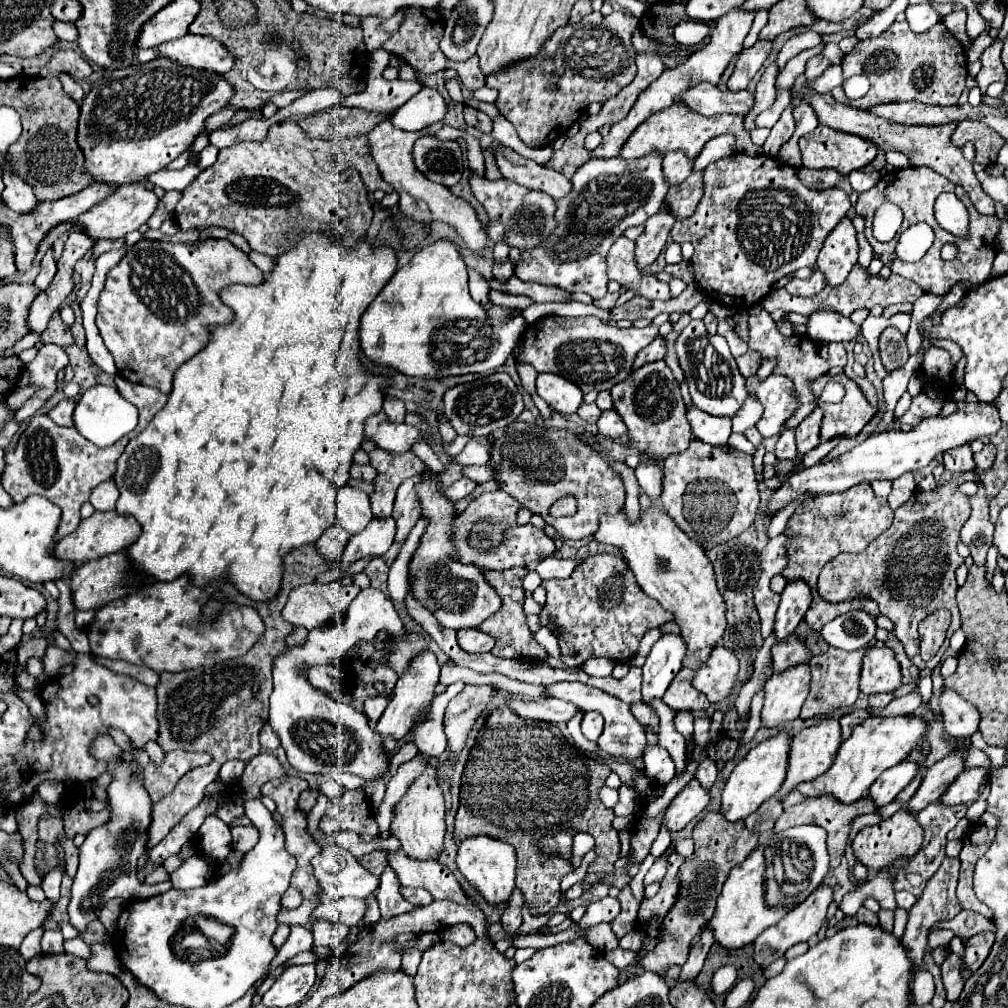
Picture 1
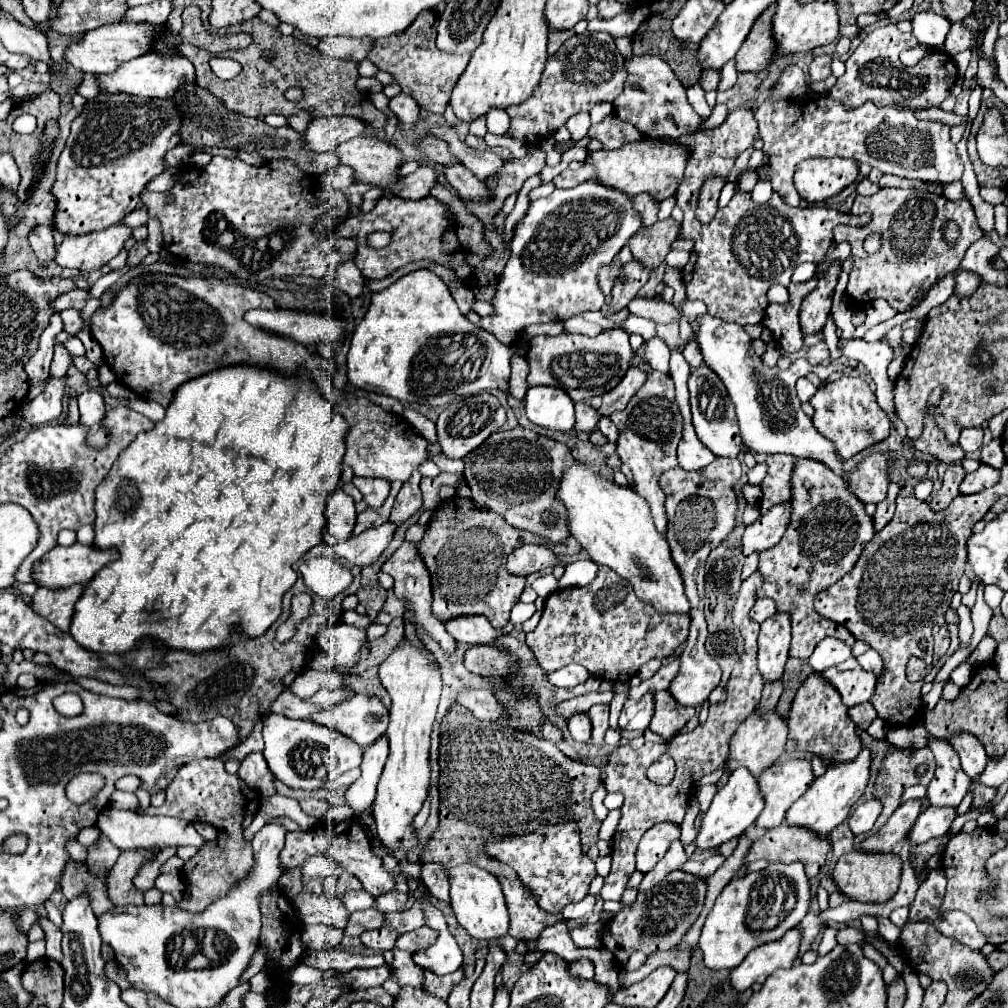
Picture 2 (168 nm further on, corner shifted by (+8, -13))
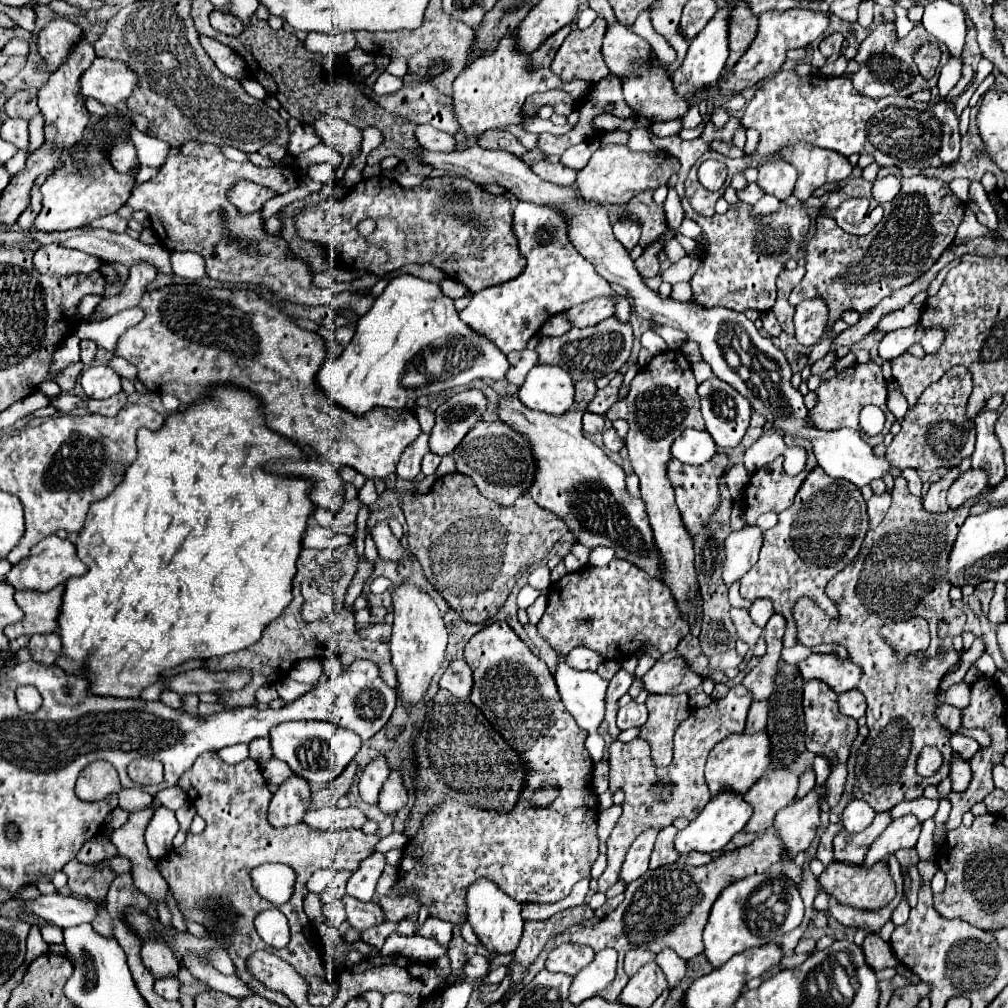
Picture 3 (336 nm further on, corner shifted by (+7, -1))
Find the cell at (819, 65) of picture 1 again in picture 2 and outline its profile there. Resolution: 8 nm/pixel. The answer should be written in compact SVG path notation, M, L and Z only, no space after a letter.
M820 54L812 60L810 64L810 80L812 82L818 82L818 80L824 80L832 74L830 70L830 64L832 64L832 56L830 54Z

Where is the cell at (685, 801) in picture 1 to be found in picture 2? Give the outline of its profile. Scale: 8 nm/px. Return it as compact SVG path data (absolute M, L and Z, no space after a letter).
M664 822L664 824L652 826L638 844L636 870L642 874L652 870L652 866L656 866L656 862L660 862L660 858L668 850L668 846L678 838L680 838L680 826L676 826L676 824Z

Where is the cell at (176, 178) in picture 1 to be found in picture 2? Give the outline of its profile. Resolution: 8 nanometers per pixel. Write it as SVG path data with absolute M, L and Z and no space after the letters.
M156 218L148 220L148 240L146 248L150 252L160 252L162 250L162 234L160 234L160 222Z

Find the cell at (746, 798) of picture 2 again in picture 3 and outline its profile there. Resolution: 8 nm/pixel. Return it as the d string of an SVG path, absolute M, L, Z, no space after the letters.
M719 790L709 804L703 808L703 812L685 828L677 834L675 846L681 856L685 856L689 850L699 850L699 852L719 852L725 848L725 844L745 828L753 814L753 806L743 800L743 794L737 794L735 790Z

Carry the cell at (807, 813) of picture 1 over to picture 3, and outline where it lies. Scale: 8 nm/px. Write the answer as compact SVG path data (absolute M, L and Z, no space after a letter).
M771 826L765 832L759 832L751 844L743 848L735 848L733 852L721 852L709 864L689 866L683 860L677 860L669 866L647 870L641 878L633 880L629 884L629 890L625 888L625 900L611 914L607 914L601 922L597 922L591 928L581 926L571 936L571 942L575 944L587 944L593 950L615 948L619 952L617 976L603 992L599 992L599 996L605 996L609 1002L613 1002L621 994L623 956L627 950L643 948L643 950L653 950L657 954L663 948L671 948L683 960L689 960L701 954L703 952L701 930L705 928L709 910L717 900L717 896L721 894L721 890L735 880L765 872L771 864L779 862L783 856L785 856L785 848L781 846L775 826Z

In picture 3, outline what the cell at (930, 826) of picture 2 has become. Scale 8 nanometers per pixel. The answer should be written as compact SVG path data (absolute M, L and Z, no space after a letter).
M901 816L893 820L893 826L873 842L869 848L869 854L865 858L865 866L873 866L879 860L885 860L889 854L895 854L899 848L913 848L917 844L917 838L921 834L921 822L913 816Z

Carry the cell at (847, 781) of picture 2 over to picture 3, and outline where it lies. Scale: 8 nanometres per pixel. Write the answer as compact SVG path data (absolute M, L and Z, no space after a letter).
M815 786L807 796L795 798L789 806L777 812L775 828L781 842L785 844L785 858L795 858L797 852L803 852L813 842L819 822L821 808L819 800L827 796L827 788Z

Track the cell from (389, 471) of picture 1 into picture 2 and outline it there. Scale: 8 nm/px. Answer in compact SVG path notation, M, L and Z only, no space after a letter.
M392 482L390 496L386 498L386 502L384 502L380 508L376 508L376 510L374 510L374 508L366 508L364 512L358 514L352 536L358 536L358 534L362 534L362 532L368 530L368 528L382 526L384 522L388 522L388 518L390 518L390 510L392 510L392 504L394 504L394 500L396 500L396 494L398 494L400 486L402 486L402 482Z

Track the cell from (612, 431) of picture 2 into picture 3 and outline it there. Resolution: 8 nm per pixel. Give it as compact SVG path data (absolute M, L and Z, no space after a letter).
M611 426L609 430L605 430L605 432L603 432L603 442L605 442L605 448L609 448L611 452L619 452L619 448L623 446L613 426Z

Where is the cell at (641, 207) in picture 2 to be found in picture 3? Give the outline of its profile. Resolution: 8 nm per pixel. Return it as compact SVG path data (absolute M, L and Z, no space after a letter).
M619 218L613 222L613 230L615 230L615 236L617 240L621 240L621 244L631 250L637 242L639 242L639 236L641 236L641 226L635 222L635 220L627 220L627 218Z

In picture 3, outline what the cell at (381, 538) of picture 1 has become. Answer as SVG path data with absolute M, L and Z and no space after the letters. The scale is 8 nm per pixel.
M311 524L305 532L305 548L331 548L331 550L335 550L341 545L351 544L351 541L351 536L339 536L331 528L321 528L319 524Z

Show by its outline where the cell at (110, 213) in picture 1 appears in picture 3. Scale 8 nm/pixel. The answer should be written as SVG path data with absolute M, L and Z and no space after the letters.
M49 244L41 246L35 252L33 258L37 270L43 274L57 274L57 276L69 276L69 274L87 274L93 270L99 270L103 264L101 258L75 250L75 248L65 248L59 244Z

